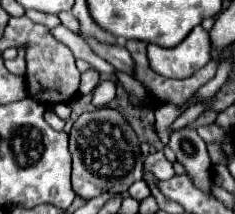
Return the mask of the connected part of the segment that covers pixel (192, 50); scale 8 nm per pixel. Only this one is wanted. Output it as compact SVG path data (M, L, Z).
M195 26L189 32L189 36L173 48L161 48L157 44L149 44L147 58L151 70L157 72L159 76L187 78L211 60L209 34L201 26Z

